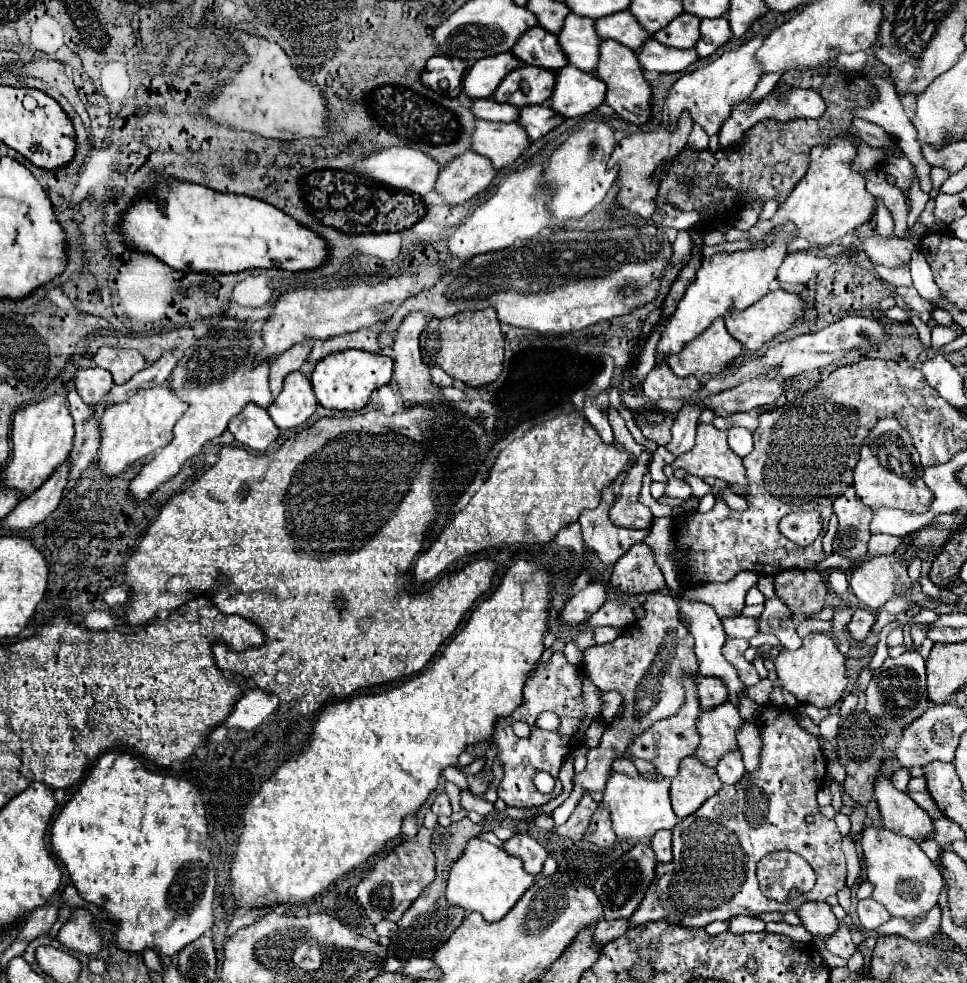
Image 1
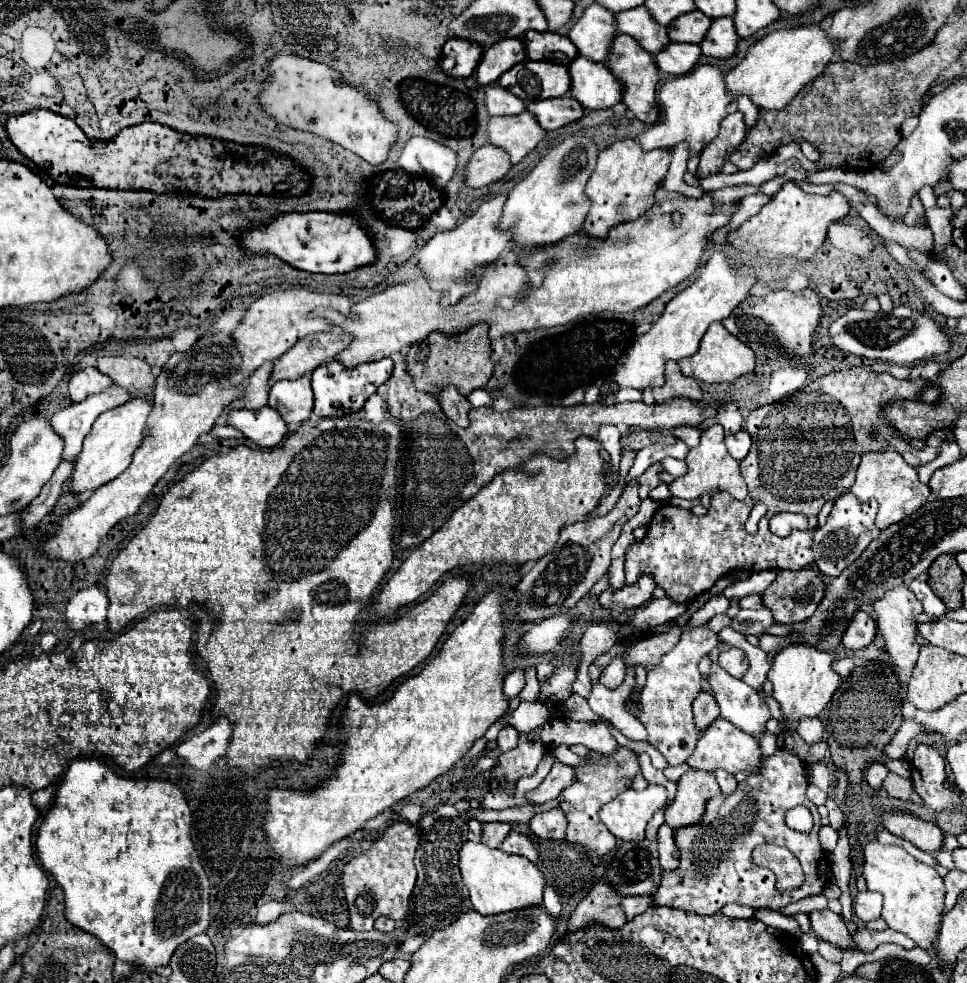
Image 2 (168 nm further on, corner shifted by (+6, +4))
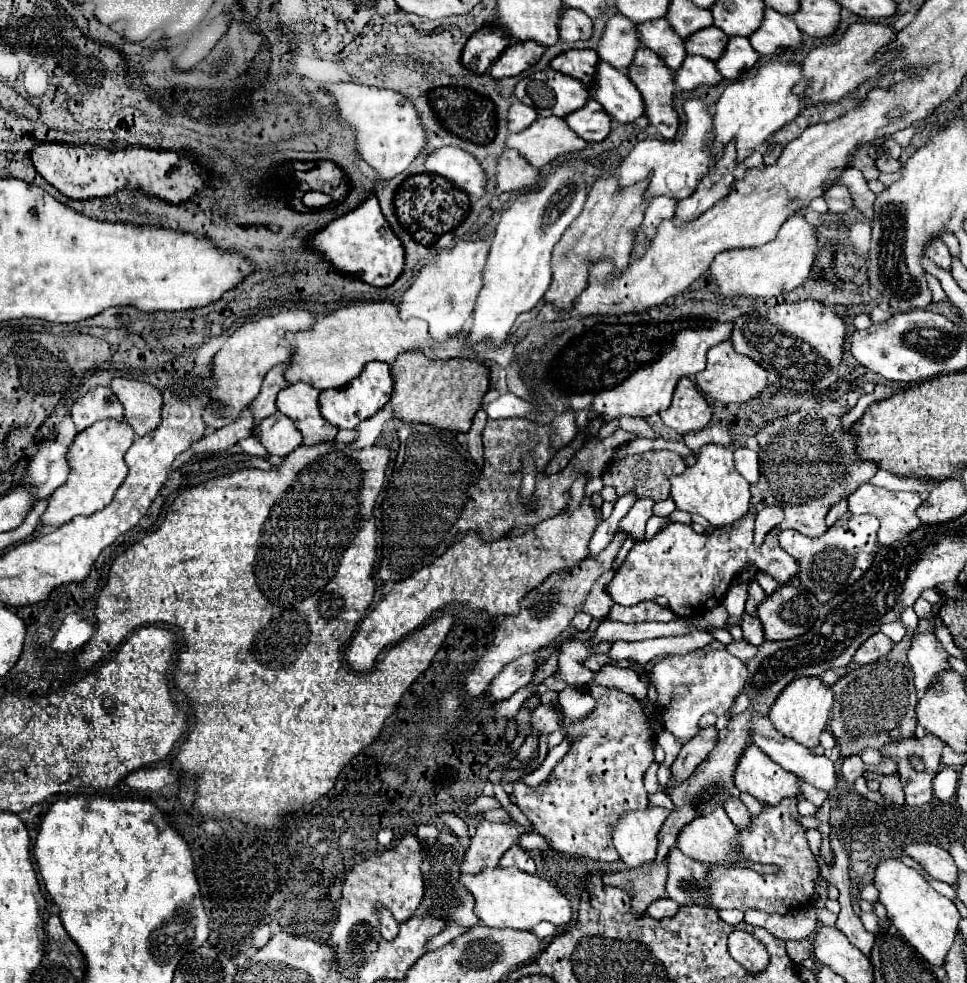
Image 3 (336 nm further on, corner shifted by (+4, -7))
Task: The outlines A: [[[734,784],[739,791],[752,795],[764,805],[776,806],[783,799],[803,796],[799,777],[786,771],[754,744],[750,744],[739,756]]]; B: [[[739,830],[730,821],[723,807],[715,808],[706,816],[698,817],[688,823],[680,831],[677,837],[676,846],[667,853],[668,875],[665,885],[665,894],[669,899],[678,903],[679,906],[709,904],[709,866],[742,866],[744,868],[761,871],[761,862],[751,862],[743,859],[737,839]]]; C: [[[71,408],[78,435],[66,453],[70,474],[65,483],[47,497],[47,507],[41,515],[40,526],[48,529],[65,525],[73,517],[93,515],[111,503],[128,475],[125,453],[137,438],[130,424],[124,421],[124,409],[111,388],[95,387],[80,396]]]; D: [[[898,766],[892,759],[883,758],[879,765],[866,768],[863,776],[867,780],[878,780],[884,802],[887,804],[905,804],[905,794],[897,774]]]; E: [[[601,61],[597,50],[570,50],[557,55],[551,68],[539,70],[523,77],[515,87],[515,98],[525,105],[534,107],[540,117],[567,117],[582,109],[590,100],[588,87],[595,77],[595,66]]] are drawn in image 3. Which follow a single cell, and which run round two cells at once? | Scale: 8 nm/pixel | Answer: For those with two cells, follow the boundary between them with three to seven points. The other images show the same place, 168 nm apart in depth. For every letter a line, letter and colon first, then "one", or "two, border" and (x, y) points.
A: one
B: two, border (676, 846), (691, 858), (708, 866)
C: two, border (123, 421), (111, 418), (96, 420), (78, 432)
D: two, border (869, 769), (883, 774), (896, 773)
E: two, border (551, 68), (570, 76), (589, 85)

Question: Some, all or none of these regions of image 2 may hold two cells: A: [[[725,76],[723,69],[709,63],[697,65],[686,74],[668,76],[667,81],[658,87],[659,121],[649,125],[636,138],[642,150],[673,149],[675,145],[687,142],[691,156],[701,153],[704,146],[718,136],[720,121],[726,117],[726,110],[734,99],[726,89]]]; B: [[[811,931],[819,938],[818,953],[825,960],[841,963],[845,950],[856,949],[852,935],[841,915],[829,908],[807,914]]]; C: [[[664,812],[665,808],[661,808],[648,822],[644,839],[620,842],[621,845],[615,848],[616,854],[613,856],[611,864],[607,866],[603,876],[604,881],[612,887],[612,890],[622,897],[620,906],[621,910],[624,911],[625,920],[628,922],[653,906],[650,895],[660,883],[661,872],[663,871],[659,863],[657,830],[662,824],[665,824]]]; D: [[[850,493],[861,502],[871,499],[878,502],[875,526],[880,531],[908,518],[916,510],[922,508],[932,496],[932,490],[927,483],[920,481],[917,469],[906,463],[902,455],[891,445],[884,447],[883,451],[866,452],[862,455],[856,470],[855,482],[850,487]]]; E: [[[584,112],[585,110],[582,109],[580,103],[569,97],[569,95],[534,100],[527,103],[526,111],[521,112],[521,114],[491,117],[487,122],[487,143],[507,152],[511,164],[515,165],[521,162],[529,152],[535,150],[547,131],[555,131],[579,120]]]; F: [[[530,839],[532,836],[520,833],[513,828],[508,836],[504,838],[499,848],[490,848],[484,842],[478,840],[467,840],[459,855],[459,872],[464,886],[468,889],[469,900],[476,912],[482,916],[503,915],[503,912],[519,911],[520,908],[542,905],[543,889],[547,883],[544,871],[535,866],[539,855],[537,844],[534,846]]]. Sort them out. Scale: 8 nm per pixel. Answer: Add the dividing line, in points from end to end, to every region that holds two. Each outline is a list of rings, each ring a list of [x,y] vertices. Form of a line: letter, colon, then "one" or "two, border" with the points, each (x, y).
A: one
B: two, border (819, 940), (825, 940), (845, 949)
C: two, border (649, 895), (628, 895), (622, 897)
D: one
E: two, border (526, 111), (535, 121), (546, 131)
F: two, border (498, 849), (508, 853), (524, 855), (534, 863)

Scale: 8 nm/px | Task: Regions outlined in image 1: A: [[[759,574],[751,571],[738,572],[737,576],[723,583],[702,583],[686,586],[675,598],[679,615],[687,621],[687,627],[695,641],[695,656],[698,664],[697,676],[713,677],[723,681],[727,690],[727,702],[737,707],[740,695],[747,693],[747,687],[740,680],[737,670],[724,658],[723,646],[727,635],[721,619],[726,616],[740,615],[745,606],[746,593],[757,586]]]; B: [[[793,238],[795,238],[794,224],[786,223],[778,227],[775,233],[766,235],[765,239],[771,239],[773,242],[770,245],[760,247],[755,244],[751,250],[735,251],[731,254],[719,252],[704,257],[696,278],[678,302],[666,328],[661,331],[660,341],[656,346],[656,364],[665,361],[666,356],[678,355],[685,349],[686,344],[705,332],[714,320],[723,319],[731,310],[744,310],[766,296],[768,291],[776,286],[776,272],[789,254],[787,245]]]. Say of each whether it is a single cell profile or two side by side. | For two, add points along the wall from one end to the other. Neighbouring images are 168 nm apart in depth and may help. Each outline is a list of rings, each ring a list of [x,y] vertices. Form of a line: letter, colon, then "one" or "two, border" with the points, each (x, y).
A: two, border (678, 595), (701, 603), (707, 603), (721, 618)
B: one

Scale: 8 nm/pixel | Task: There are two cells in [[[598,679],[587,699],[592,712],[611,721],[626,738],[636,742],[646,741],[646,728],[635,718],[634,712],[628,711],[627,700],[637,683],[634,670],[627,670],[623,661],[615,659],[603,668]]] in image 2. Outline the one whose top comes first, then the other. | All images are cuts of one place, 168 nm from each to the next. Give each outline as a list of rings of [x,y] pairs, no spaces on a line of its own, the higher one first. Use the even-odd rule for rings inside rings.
[[[615,659],[608,664],[603,671],[599,673],[600,684],[604,684],[606,688],[618,688],[622,684],[627,668],[625,668],[623,661]]]
[[[628,669],[618,688],[606,688],[604,684],[600,684],[600,681],[593,685],[587,702],[592,712],[611,721],[611,724],[626,738],[642,742],[647,740],[647,730],[642,722],[635,718],[634,712],[628,711],[627,703],[636,683],[634,670]]]

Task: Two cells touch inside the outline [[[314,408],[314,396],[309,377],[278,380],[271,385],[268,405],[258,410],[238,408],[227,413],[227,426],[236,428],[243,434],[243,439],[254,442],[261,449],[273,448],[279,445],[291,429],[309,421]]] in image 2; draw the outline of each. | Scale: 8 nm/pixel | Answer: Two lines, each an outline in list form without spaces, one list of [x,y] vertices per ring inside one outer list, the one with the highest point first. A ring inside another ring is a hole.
[[[309,377],[278,380],[271,385],[268,406],[278,412],[291,429],[309,421],[314,408],[314,396]]]
[[[268,405],[258,410],[247,408],[230,410],[227,413],[227,426],[242,432],[243,439],[254,442],[261,449],[279,445],[291,430],[278,412]]]

